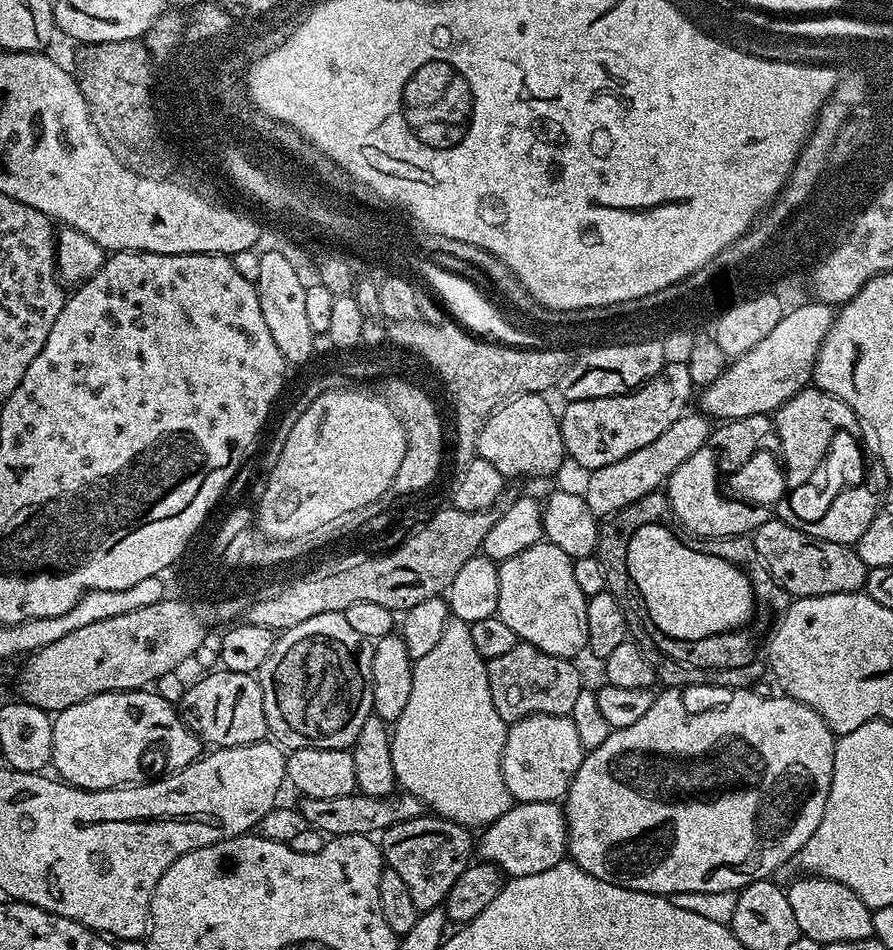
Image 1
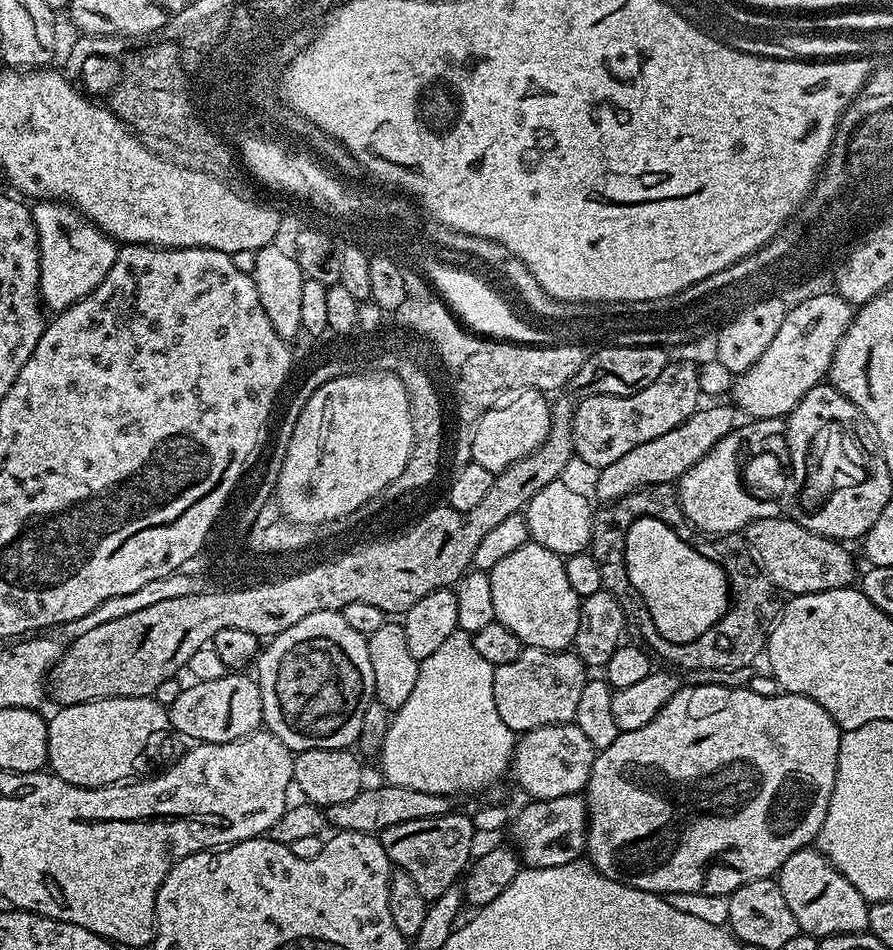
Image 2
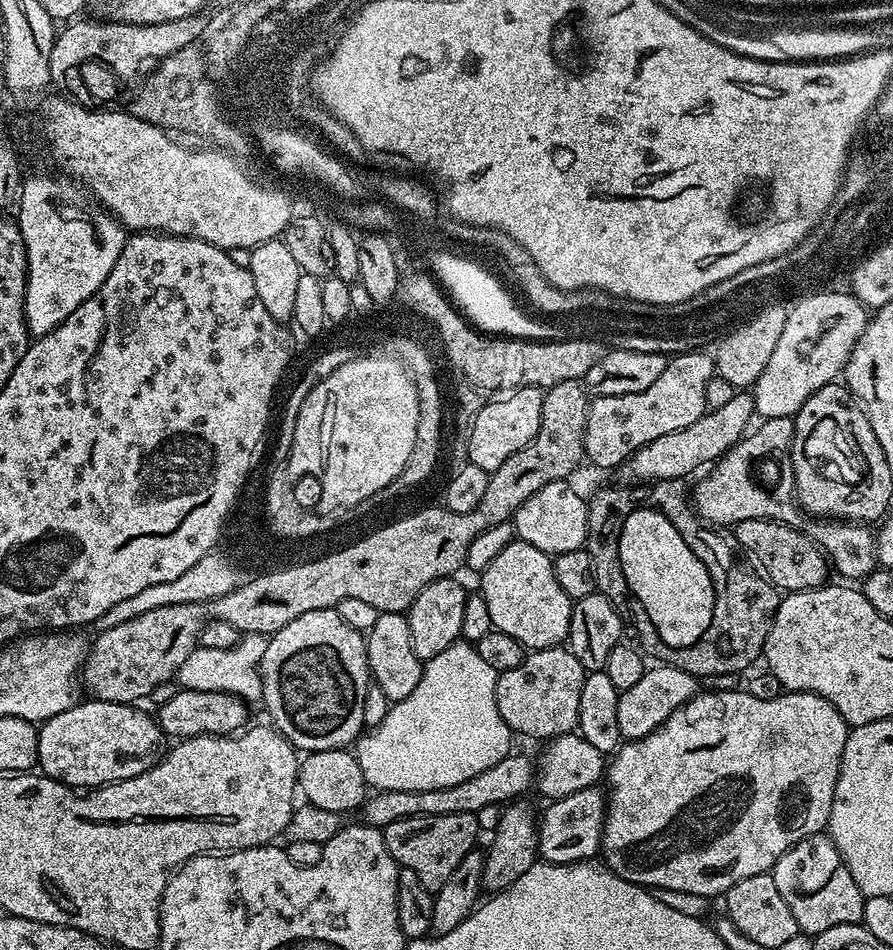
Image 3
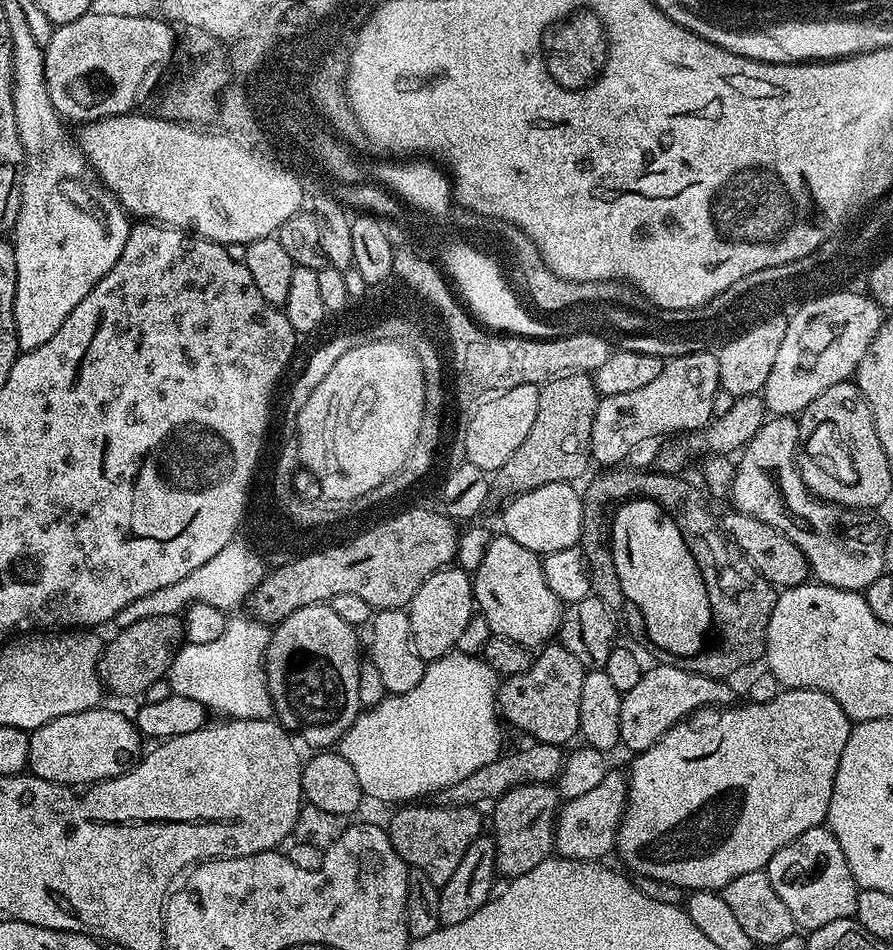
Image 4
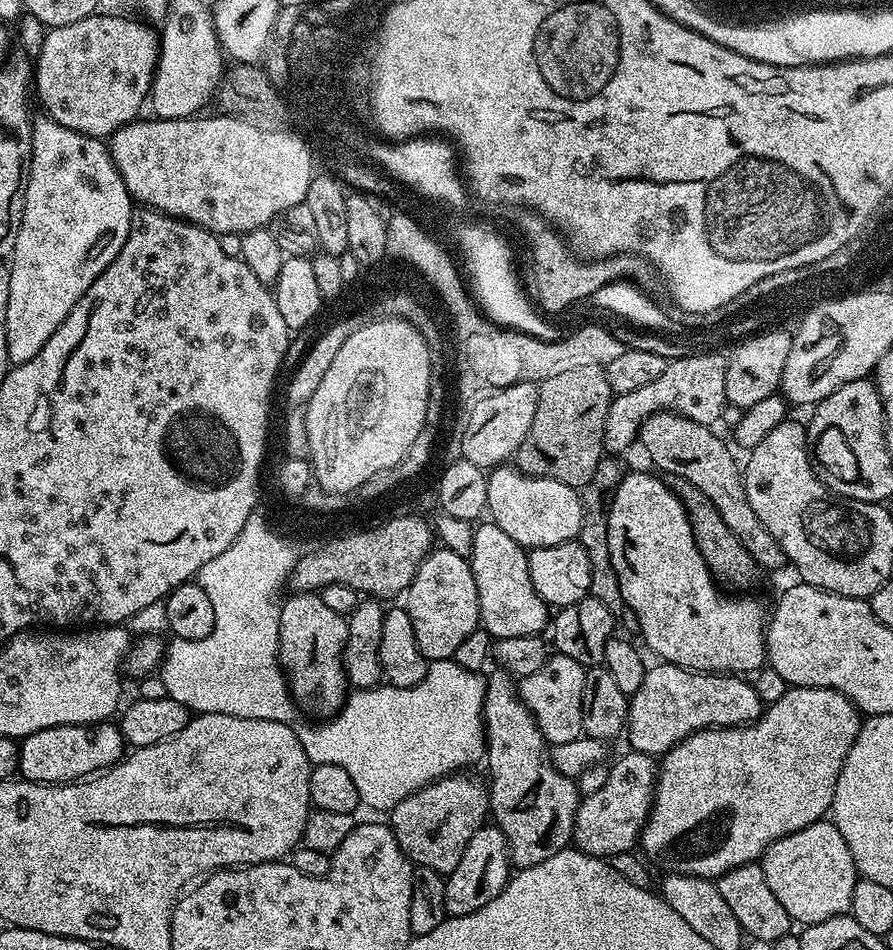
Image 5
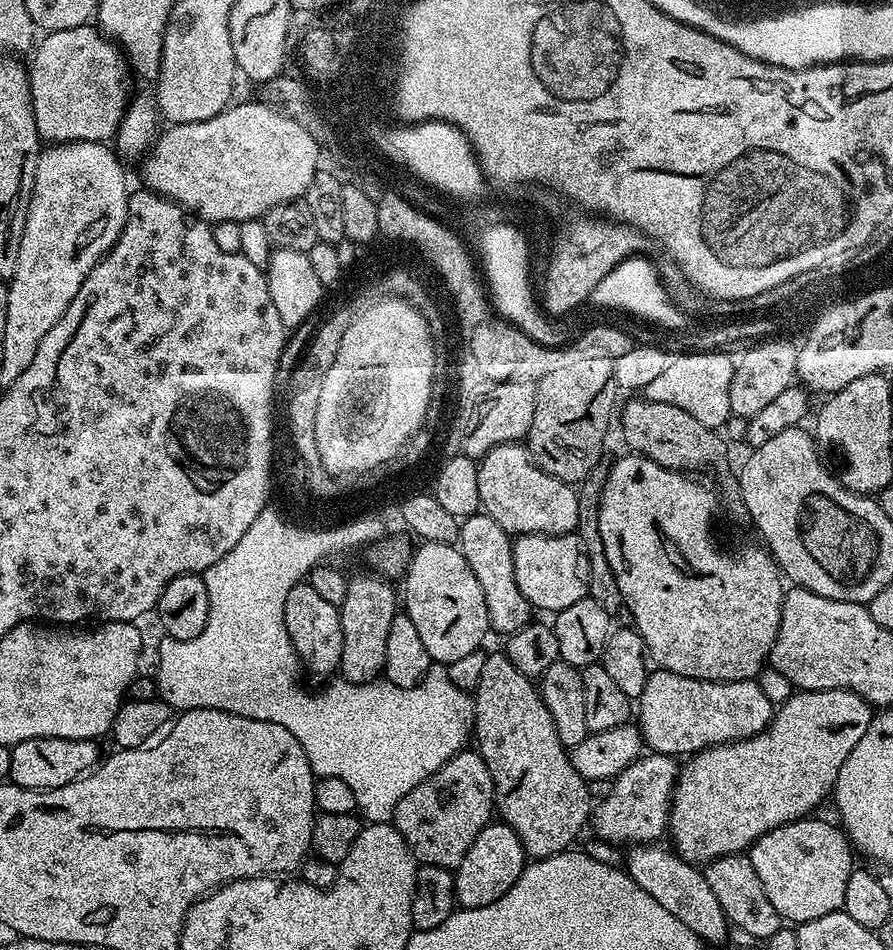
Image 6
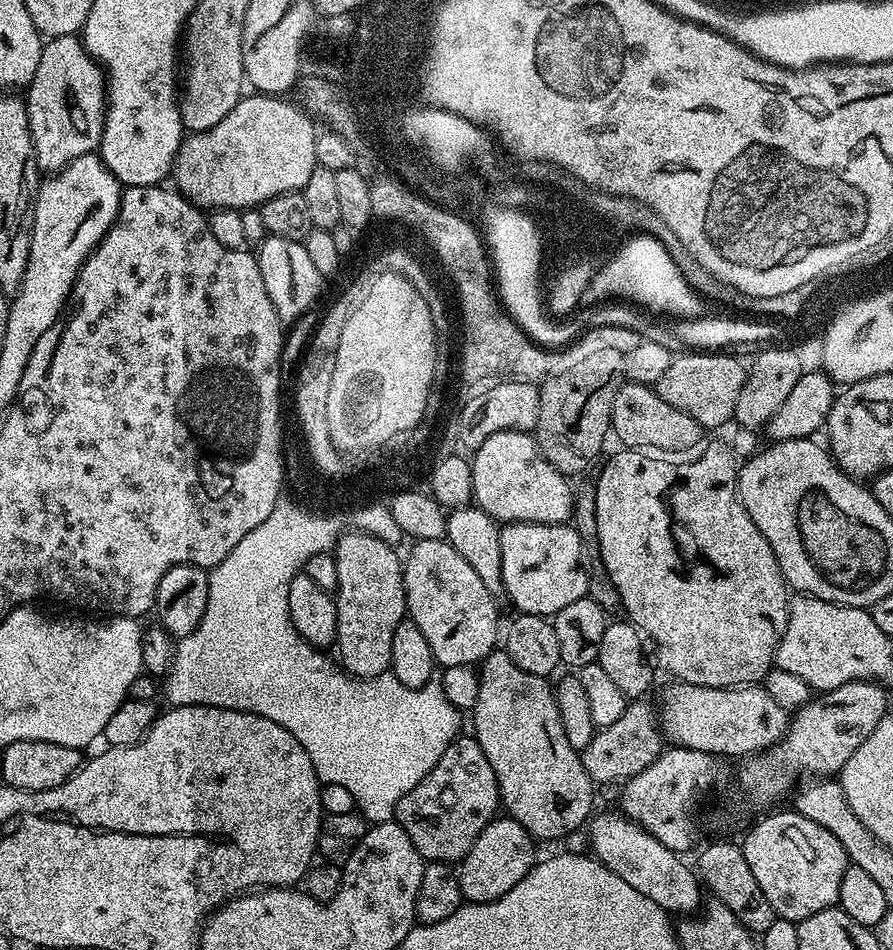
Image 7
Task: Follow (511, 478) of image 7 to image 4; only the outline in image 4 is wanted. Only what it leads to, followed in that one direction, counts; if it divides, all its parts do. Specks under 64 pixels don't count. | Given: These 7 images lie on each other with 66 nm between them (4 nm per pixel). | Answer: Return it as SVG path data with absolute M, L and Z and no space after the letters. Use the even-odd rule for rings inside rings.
M571 483L547 484L538 490L523 492L511 497L504 508L503 535L514 538L518 546L535 552L541 557L554 554L579 545L582 534L582 510L584 502L579 491L575 492Z

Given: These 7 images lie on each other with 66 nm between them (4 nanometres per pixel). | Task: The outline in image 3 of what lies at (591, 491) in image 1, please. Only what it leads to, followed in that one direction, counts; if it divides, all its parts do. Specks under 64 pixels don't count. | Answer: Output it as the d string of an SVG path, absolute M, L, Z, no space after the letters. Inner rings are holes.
M737 391L730 402L715 411L705 412L702 418L698 418L698 422L690 422L690 426L682 430L662 434L662 438L654 438L654 442L639 448L633 456L624 461L622 472L625 472L632 482L684 480L691 472L699 473L705 466L715 464L739 440L743 440L749 431L748 423L754 420L755 416L756 402L752 399L751 391ZM700 467L702 468L699 470Z

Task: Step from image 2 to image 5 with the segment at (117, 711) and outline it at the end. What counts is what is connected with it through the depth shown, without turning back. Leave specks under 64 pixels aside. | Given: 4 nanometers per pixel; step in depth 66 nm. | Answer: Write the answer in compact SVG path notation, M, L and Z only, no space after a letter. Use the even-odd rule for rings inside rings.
M115 723L71 724L38 730L19 741L19 775L32 784L70 784L91 778L119 764L126 752L124 736Z

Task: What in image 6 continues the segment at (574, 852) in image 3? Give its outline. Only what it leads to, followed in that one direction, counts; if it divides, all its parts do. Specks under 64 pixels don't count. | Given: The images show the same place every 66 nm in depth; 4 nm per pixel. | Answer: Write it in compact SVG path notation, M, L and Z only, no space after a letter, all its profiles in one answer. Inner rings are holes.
M649 751L641 754L612 781L610 794L599 797L590 817L594 836L617 846L644 846L656 842L670 828L672 791L676 789L678 764L673 757Z

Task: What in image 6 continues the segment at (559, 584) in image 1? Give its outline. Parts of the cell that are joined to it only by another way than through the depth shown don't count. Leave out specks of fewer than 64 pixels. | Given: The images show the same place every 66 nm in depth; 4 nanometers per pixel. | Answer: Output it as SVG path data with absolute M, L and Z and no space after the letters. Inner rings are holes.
M481 510L475 516L463 517L460 526L458 547L466 558L470 570L474 570L474 578L478 578L478 586L482 586L482 594L486 598L488 622L493 633L511 634L519 628L525 628L533 619L534 609L528 599L518 590L518 582L514 578L514 558L512 557L513 537L494 518Z

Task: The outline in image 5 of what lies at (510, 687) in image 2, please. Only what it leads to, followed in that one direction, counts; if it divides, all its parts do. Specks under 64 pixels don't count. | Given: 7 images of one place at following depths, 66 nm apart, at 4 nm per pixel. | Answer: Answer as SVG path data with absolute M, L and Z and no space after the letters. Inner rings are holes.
M552 654L540 670L519 677L518 699L549 745L574 742L583 733L582 686L585 671L585 665L574 662L574 658Z

